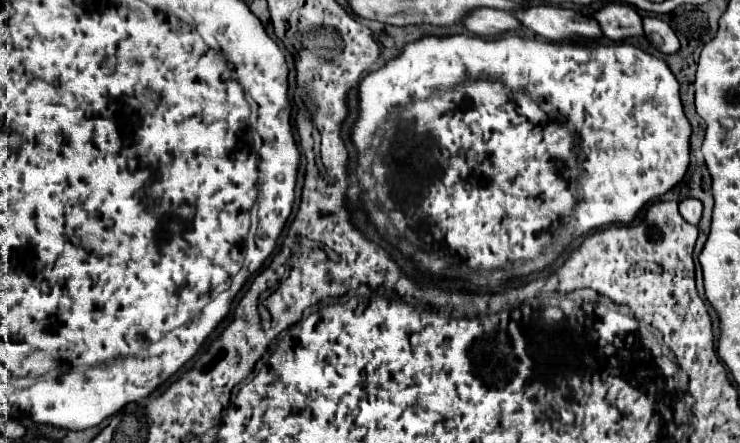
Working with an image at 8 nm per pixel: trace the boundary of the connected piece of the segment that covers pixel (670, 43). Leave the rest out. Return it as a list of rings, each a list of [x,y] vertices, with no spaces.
[[[645,17],[643,29],[645,29],[645,35],[651,41],[651,45],[655,49],[659,49],[661,53],[671,55],[671,53],[679,51],[679,39],[665,21],[655,19],[655,17]]]

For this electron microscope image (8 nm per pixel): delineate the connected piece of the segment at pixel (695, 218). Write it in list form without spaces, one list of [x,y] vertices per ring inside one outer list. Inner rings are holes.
[[[687,197],[687,199],[679,201],[679,211],[681,211],[683,219],[689,221],[689,223],[693,223],[693,225],[699,223],[699,219],[701,219],[701,209],[703,209],[703,205],[701,205],[699,199]]]

